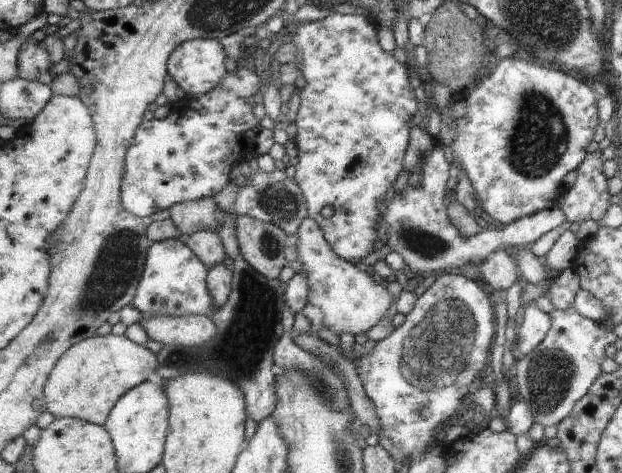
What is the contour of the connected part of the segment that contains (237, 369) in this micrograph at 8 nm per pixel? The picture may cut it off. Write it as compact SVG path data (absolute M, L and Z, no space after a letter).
M240 253L234 258L231 294L222 308L216 308L210 317L218 326L218 336L208 344L186 347L164 345L157 354L157 374L164 380L174 380L178 374L190 372L214 372L226 376L226 380L238 382L242 392L246 392L249 415L257 424L271 416L276 408L276 378L272 366L275 365L274 351L278 342L288 330L285 290L280 280L272 280L259 274Z

